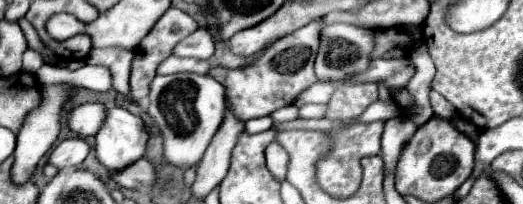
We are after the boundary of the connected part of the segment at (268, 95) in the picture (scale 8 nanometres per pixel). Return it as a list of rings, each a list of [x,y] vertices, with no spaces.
[[[312,21],[296,29],[288,37],[282,37],[284,41],[278,41],[272,47],[268,47],[266,53],[254,63],[254,67],[234,71],[228,71],[224,67],[210,69],[210,75],[226,87],[226,97],[236,117],[240,117],[242,121],[254,117],[266,117],[284,105],[292,105],[304,89],[316,83],[314,59],[320,49],[320,31],[322,31],[320,21]]]

